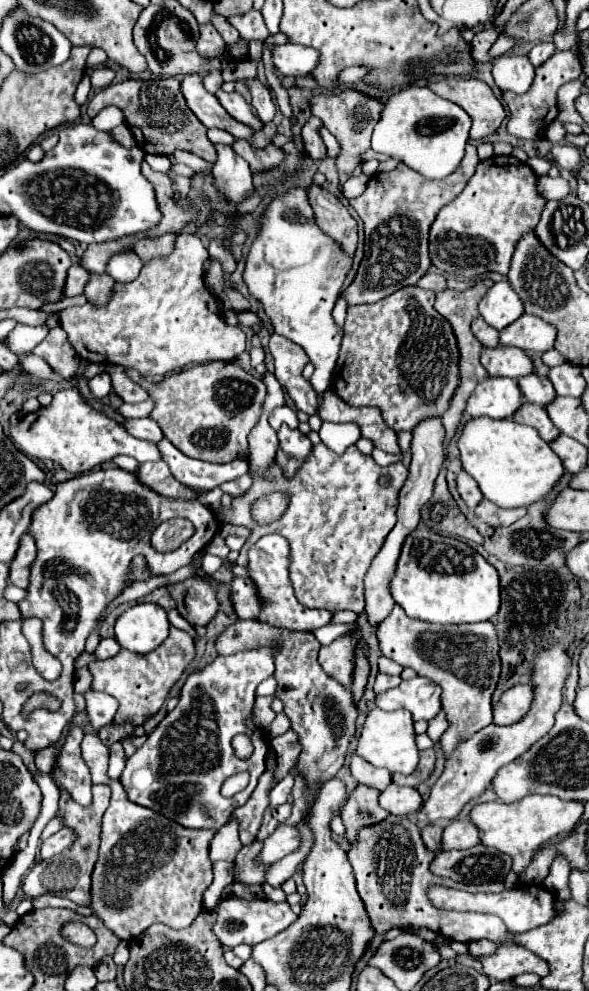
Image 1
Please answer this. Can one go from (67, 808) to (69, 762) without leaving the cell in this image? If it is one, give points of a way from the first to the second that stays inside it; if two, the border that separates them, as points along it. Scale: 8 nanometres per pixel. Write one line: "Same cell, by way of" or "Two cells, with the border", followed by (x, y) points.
Two cells, with the border (59, 787), (65, 788), (80, 806), (89, 808), (91, 801), (93, 801), (92, 788), (95, 783)

